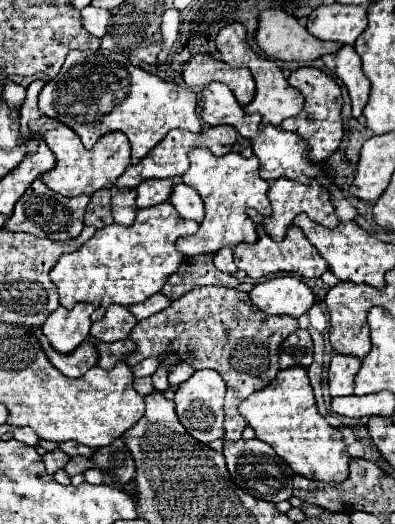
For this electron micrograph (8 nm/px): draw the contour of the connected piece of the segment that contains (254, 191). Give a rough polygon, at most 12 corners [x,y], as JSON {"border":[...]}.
{"border":[[192,149],[182,181],[206,215],[186,257],[256,243],[246,209],[272,213],[258,159]]}

